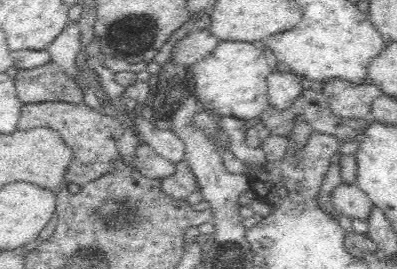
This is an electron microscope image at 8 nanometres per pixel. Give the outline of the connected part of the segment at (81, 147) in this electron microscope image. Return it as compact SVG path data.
M51 101L37 104L22 104L17 129L51 128L56 130L63 143L73 152L73 160L65 172L65 183L85 184L114 172L114 164L120 160L117 140L126 132L126 126L105 113L89 108L84 102L69 104L67 102Z

